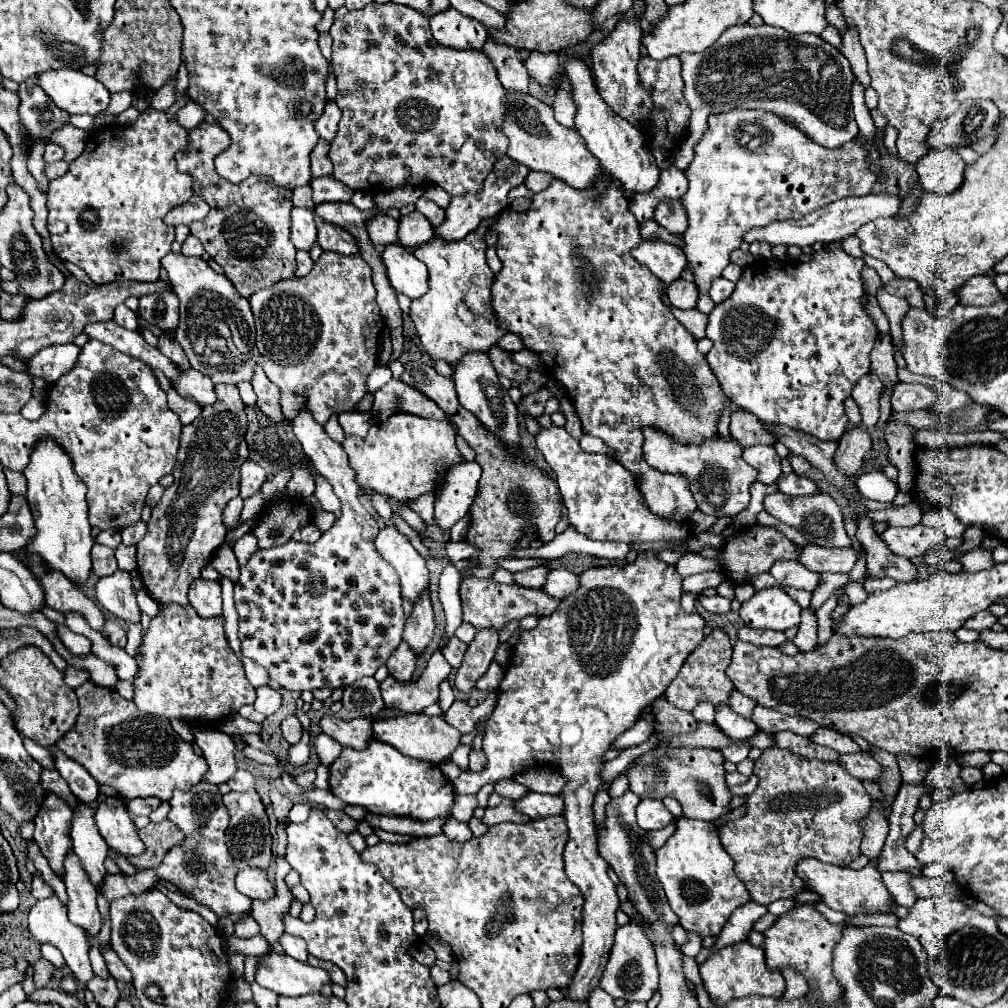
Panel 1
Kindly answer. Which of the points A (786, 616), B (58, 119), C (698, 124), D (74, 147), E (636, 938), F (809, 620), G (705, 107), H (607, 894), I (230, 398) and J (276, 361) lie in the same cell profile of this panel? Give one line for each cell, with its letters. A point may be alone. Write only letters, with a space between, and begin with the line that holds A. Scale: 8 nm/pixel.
A
B
C G
D
E
F
H
I
J

